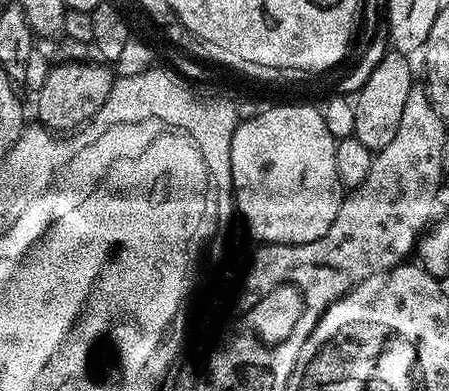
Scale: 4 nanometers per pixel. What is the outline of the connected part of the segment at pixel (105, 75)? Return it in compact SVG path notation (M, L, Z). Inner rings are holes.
M88 61L53 63L46 74L46 82L42 82L42 86L34 92L36 116L40 119L37 121L57 134L71 133L87 125L88 121L98 114L98 110L111 92L113 83L113 69L103 63Z

